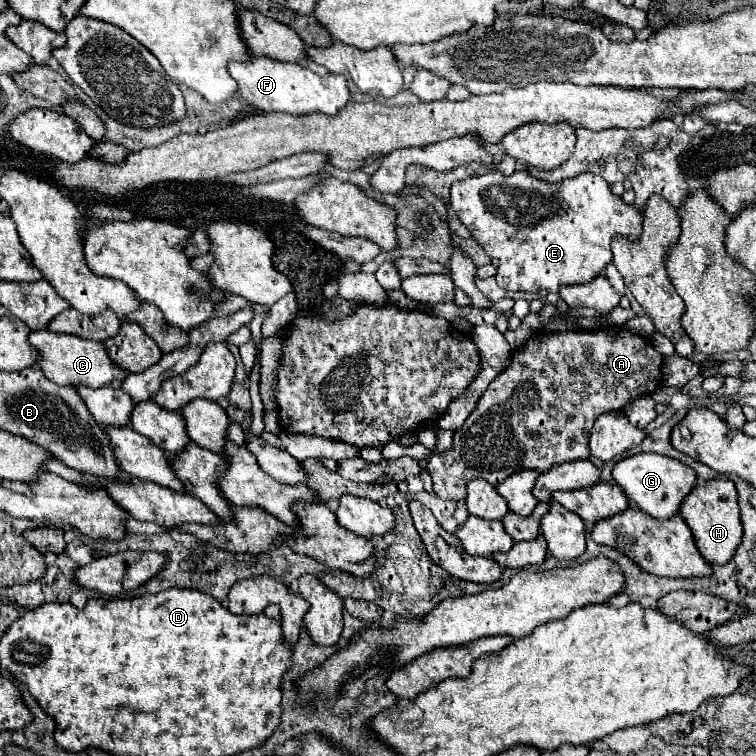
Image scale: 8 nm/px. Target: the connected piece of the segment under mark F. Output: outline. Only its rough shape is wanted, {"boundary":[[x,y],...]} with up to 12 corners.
{"boundary":[[255,56],[229,64],[263,112],[335,116],[353,102],[345,76]]}

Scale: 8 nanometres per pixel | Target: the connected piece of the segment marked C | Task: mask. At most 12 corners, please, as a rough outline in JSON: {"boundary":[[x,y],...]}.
{"boundary":[[35,330],[39,368],[61,386],[101,388],[129,374],[103,342]]}

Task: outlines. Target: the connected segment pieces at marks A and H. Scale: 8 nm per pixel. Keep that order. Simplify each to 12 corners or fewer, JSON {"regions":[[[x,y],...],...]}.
{"regions":[[[623,326],[537,332],[425,462],[483,478],[589,458],[589,432],[663,382]],[[697,484],[679,514],[701,556],[727,564],[743,538],[737,488]]]}

